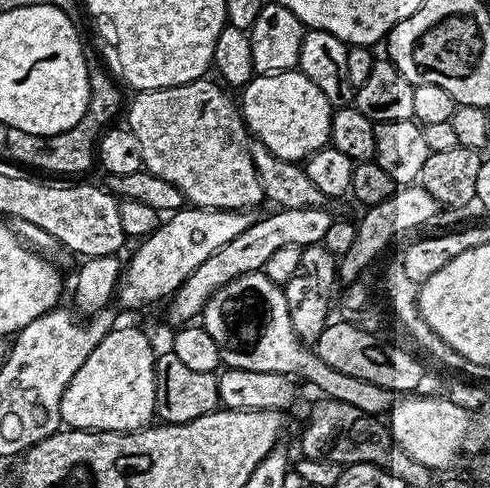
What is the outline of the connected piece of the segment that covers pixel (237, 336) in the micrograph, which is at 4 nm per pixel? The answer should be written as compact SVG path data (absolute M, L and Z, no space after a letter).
M251 271L234 277L234 281L222 285L222 289L215 291L203 309L202 325L206 333L214 337L214 345L218 345L220 350L220 362L225 368L253 370L255 373L282 373L289 377L301 375L321 391L319 393L321 396L354 405L354 409L362 409L362 413L367 415L383 416L383 411L385 414L394 402L393 392L370 381L362 381L362 377L349 377L346 373L338 373L338 369L330 369L326 361L317 357L315 350L305 346L296 335L294 325L291 324L284 287L272 281L263 271Z

